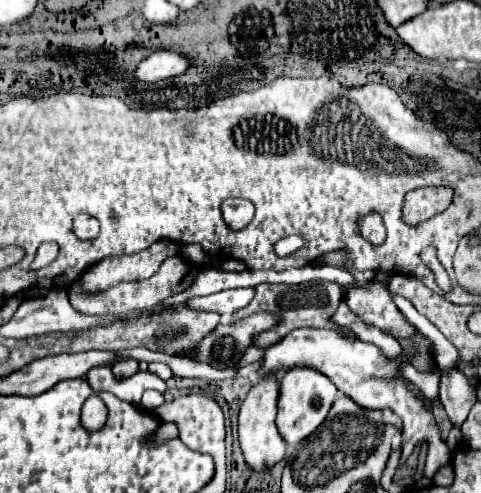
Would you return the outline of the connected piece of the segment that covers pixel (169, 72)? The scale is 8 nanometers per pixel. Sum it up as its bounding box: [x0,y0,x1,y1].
[134,51,190,83]

